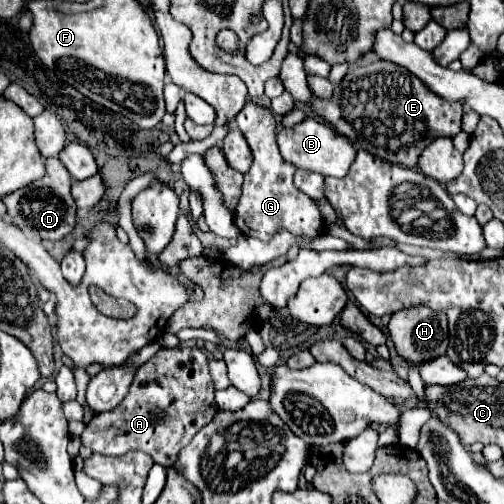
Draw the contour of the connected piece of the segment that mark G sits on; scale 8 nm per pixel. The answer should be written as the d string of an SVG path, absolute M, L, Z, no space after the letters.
M247 103L241 113L235 117L235 123L243 137L249 143L249 149L253 153L253 165L245 173L243 181L243 193L235 207L235 225L239 231L247 237L255 237L263 243L269 243L275 233L289 231L293 235L305 235L305 237L319 237L325 233L325 223L321 217L321 211L317 207L317 201L313 201L309 195L301 193L293 185L293 165L289 165L275 143L277 135L277 121L273 113L265 107L257 107L255 103Z

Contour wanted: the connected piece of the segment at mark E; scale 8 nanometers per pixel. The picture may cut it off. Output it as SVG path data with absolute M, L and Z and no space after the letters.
M373 61L353 67L335 87L331 99L315 99L311 109L345 135L355 149L413 169L431 141L437 137L455 137L461 131L463 105L463 101L441 99L419 77L395 63Z

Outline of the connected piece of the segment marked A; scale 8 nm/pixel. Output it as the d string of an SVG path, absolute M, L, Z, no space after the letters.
M197 347L159 349L137 369L127 397L113 411L99 413L85 425L79 437L81 445L101 455L123 455L139 449L149 453L155 463L169 467L193 435L217 413L207 361L207 351Z

